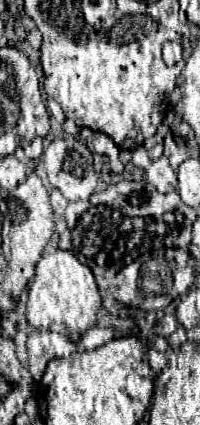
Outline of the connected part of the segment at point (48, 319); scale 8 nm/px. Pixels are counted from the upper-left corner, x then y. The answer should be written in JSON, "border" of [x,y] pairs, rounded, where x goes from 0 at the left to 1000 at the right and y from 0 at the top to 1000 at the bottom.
{"border":[[[220,591],[200,619],[180,624],[180,647],[150,666],[150,694],[130,713],[140,760],[180,774],[240,774],[330,788],[350,802],[390,802],[420,779],[480,765],[480,736],[500,722],[510,704],[460,638],[340,591]]]}

